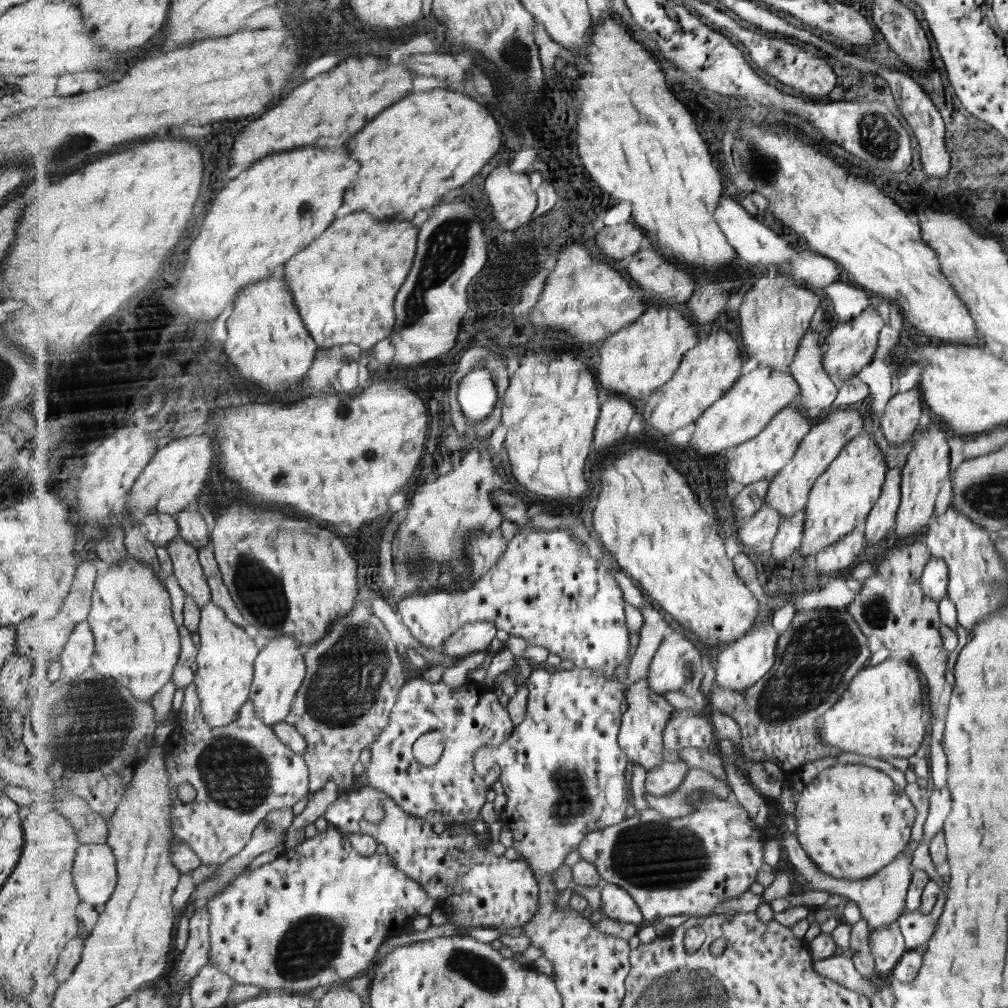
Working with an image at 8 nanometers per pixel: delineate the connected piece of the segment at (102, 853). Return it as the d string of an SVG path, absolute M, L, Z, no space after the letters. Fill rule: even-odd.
M108 843L82 845L78 856L75 857L73 874L81 897L75 914L86 930L91 932L98 924L100 914L106 910L106 904L118 886L118 859L115 857L114 850Z

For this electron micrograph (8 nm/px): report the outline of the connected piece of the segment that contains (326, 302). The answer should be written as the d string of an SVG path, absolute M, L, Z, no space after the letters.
M355 212L345 218L335 220L335 224L319 238L314 240L299 256L295 255L286 264L284 276L295 294L295 304L299 304L301 316L315 336L317 344L323 349L330 349L341 344L356 344L361 349L373 348L381 340L391 337L394 332L397 314L395 299L411 272L415 250L417 250L417 226L411 221L379 222L369 212Z

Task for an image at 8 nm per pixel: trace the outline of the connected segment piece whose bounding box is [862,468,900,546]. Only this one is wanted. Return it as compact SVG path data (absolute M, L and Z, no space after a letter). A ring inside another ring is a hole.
M887 469L886 483L873 510L869 512L865 527L865 545L877 544L894 526L896 511L900 505L900 470Z

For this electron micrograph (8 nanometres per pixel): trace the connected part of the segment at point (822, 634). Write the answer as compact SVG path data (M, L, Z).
M827 608L797 614L788 629L780 635L775 666L757 684L744 691L714 688L709 701L711 706L740 724L742 746L739 746L739 751L747 759L775 763L784 772L796 772L810 761L829 756L829 746L825 746L824 736L820 735L820 720L823 720L827 710L839 702L855 676L869 664L872 654L870 640L847 610Z

